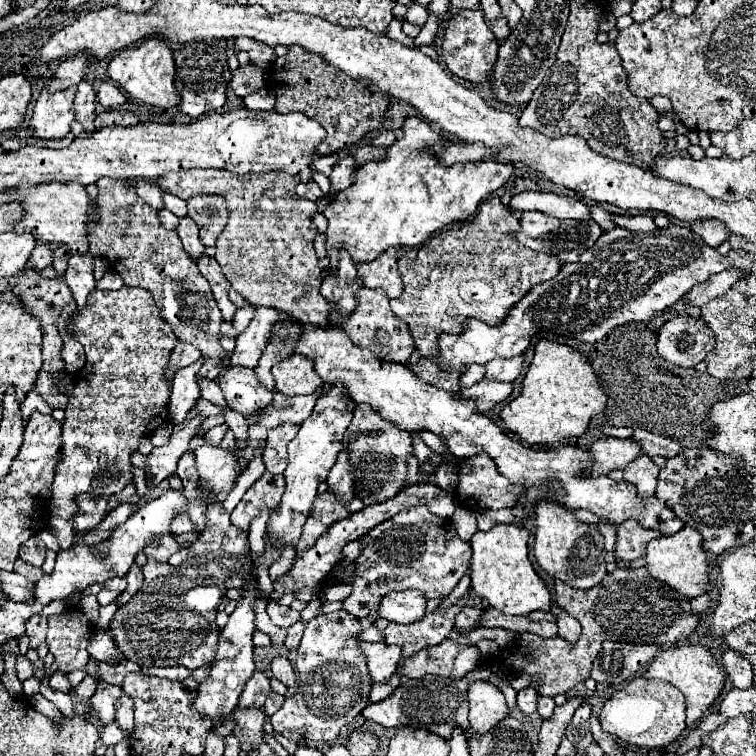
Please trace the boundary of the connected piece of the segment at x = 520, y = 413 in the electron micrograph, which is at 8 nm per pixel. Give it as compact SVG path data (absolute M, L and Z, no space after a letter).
M542 339L536 345L534 359L532 359L530 369L524 377L522 393L516 399L512 399L508 405L502 407L500 419L506 423L506 427L512 433L520 435L520 439L526 441L526 443L530 443L530 445L552 445L552 443L558 443L558 441L568 439L568 437L584 435L592 417L606 409L606 401L608 401L608 395L600 387L598 375L594 373L594 369L590 367L590 363L584 355L580 355L578 351L574 351L568 345L560 345L556 341Z

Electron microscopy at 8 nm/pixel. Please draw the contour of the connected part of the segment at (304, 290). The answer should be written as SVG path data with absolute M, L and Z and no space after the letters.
M184 169L178 173L166 173L158 179L158 187L162 191L172 193L180 199L190 199L194 195L222 195L228 207L228 223L224 231L216 239L216 261L222 267L222 273L230 281L230 285L246 297L250 303L274 307L288 315L296 315L302 323L314 325L328 325L330 317L330 303L320 295L322 283L322 269L318 267L318 257L314 253L314 237L316 225L312 223L312 215L316 213L316 203L300 199L294 189L300 183L298 175L282 175L282 173L268 173L268 175L234 175L230 171L220 169Z

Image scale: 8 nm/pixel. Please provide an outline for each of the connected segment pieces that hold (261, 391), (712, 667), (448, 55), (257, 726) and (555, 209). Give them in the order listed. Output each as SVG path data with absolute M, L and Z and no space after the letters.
M226 365L220 371L218 381L226 403L232 411L242 413L244 417L252 415L254 411L272 403L274 391L266 389L254 375L254 369L246 367L230 367Z
M702 645L670 647L670 649L662 651L650 663L646 675L656 677L656 679L664 679L664 681L672 683L674 687L678 687L684 693L684 697L686 697L686 725L688 727L692 727L704 715L704 711L716 701L716 697L724 689L724 671L716 663L710 649L706 649Z
M460 9L448 19L448 27L442 39L442 57L444 57L446 69L452 75L480 85L492 71L496 63L496 53L498 53L498 39L486 27L486 21L480 9Z
M236 709L236 727L234 735L238 739L244 739L244 751L250 749L250 745L262 741L262 727L264 727L264 711L260 709Z
M534 191L518 193L512 197L510 207L516 211L540 211L556 219L576 219L576 221L590 219L586 203L556 193L534 193Z

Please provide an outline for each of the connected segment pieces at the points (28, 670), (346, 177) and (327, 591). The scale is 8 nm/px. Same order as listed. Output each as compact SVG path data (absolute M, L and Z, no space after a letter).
M24 655L16 657L16 671L18 671L18 679L20 681L32 677L32 663L28 661L28 657L24 657Z
M352 155L340 159L340 161L334 165L334 169L332 169L332 177L330 177L330 181L332 181L332 189L340 189L340 191L344 191L348 185L352 185L356 169L358 169L358 165L356 165L356 161L354 161Z
M334 585L334 587L324 587L322 589L322 599L324 601L342 601L352 593L350 585Z

